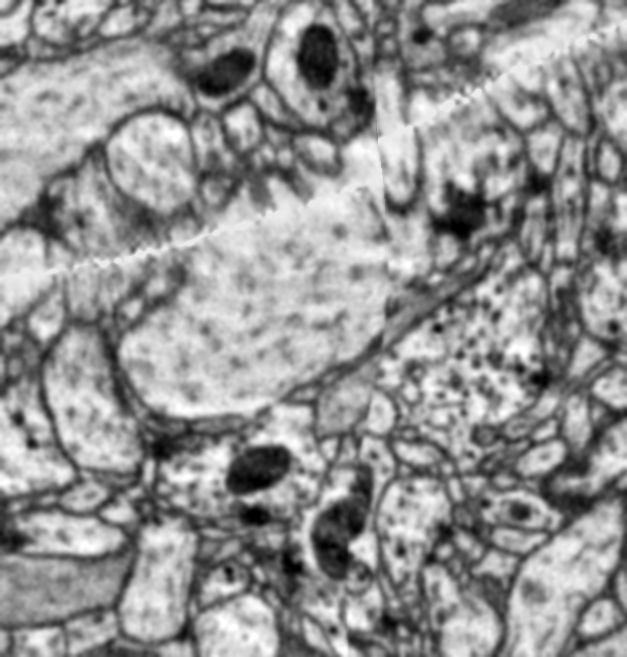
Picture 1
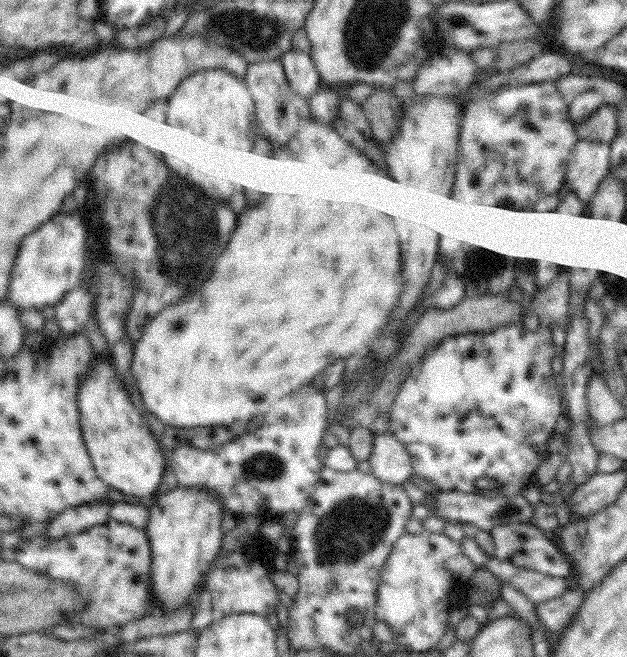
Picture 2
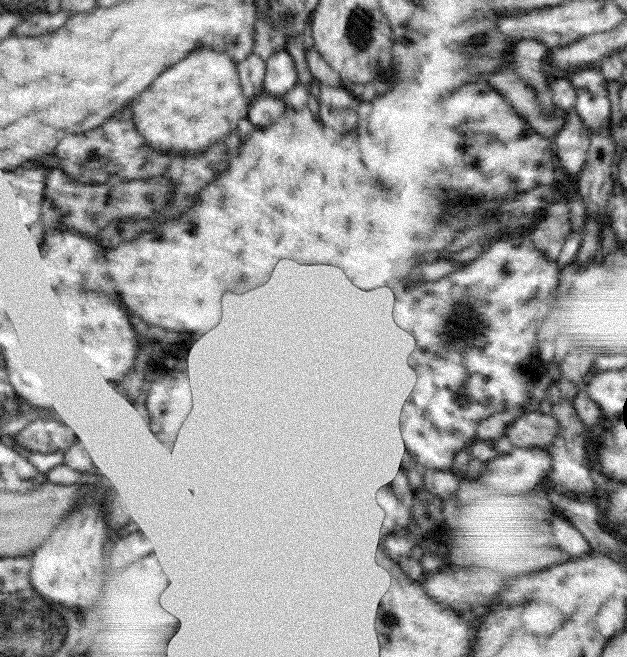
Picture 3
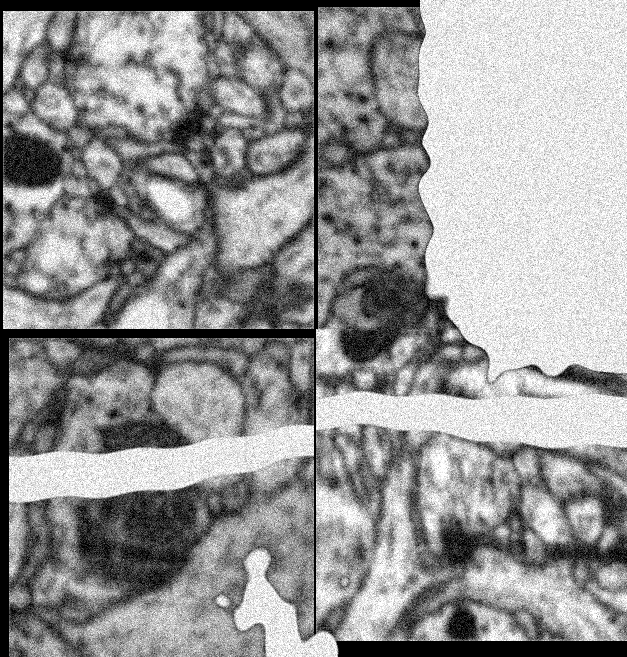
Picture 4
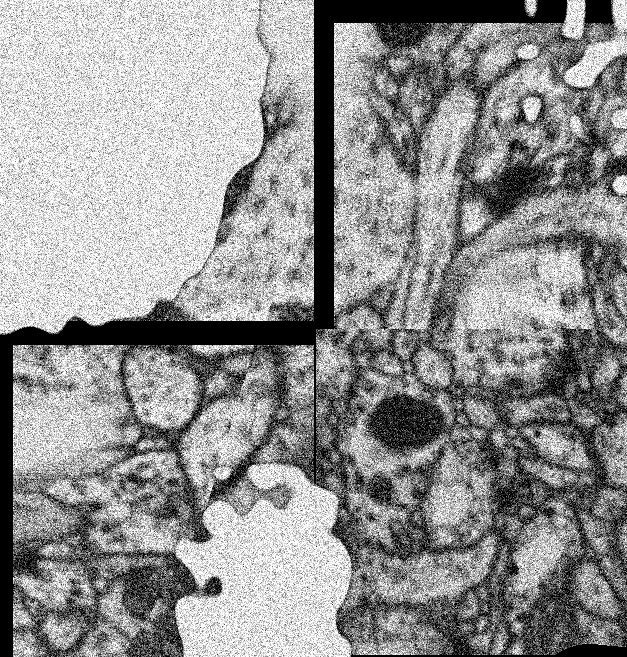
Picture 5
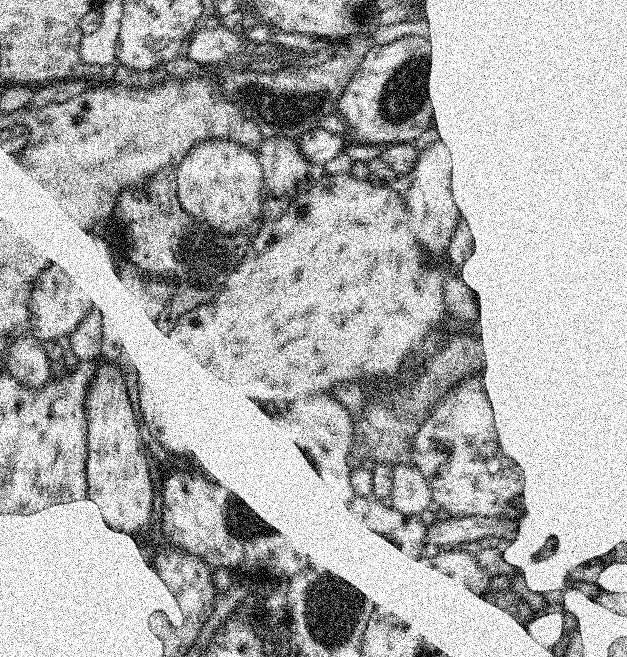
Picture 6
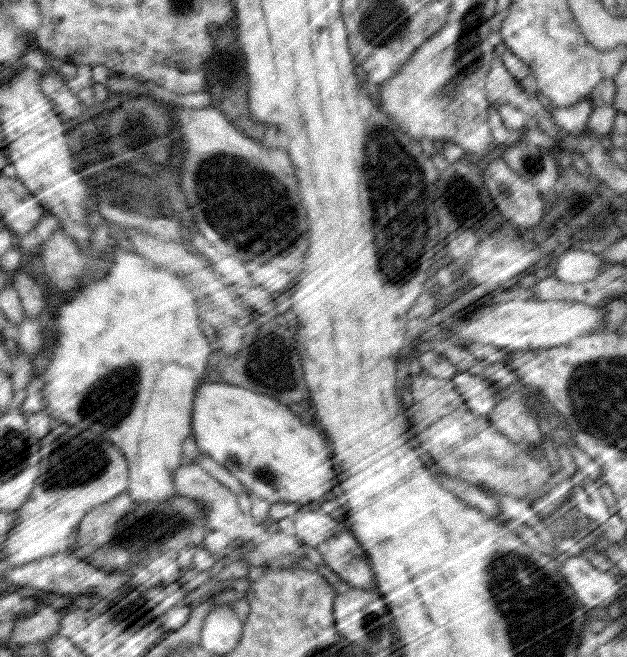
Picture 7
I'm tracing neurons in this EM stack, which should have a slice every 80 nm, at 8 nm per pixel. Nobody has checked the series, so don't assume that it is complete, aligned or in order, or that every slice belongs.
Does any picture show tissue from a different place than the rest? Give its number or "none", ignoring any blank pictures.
7

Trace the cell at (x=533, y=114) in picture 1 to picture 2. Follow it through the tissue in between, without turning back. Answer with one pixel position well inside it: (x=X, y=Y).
(x=601, y=125)

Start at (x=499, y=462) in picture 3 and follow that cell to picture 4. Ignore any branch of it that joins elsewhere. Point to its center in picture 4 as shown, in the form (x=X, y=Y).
(x=276, y=152)

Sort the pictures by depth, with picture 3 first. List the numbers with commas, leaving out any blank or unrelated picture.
3, 1, 6, 2, 5, 4

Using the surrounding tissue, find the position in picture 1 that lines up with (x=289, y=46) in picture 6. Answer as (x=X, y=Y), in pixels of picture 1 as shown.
(x=214, y=10)

